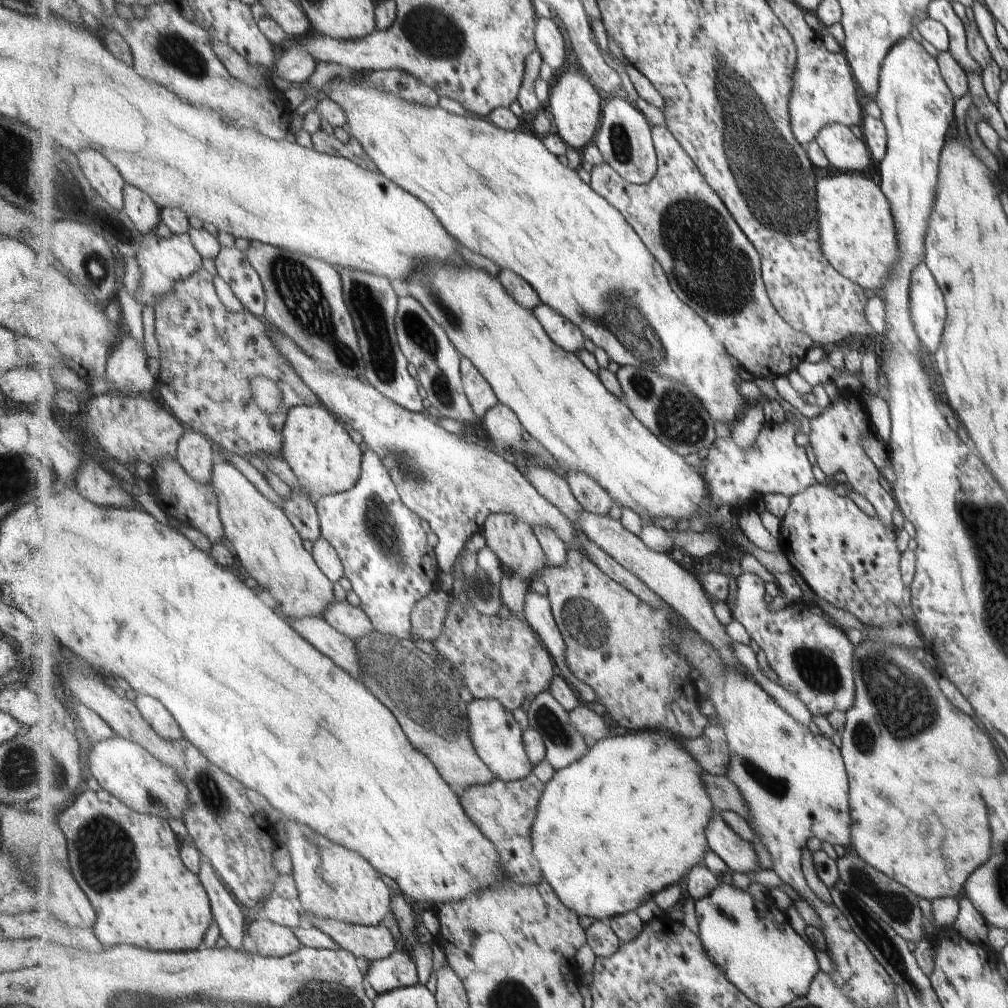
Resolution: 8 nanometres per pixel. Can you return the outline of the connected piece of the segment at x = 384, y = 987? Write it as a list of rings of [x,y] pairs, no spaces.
[[[396,951],[389,958],[371,961],[366,978],[377,995],[420,984],[418,966],[407,952]]]

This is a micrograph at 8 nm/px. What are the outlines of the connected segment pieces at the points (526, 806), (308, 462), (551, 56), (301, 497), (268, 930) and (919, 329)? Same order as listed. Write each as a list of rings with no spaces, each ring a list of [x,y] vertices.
[[[533,773],[524,780],[496,779],[491,784],[477,784],[459,793],[465,814],[479,826],[485,838],[489,838],[495,844],[505,870],[504,876],[518,884],[539,884],[545,881],[537,858],[534,857],[531,840],[531,826],[537,818],[545,786],[546,784]]]
[[[322,404],[292,409],[287,416],[283,438],[283,459],[299,476],[301,485],[309,488],[317,497],[352,490],[362,477],[364,452],[361,452],[361,446],[353,442],[338,418]]]
[[[539,17],[539,22],[536,23],[535,39],[543,61],[550,65],[555,75],[560,74],[567,60],[567,48],[565,48],[565,38],[559,26],[551,18]]]
[[[292,488],[293,496],[284,498],[284,510],[297,528],[302,540],[317,542],[322,536],[322,525],[316,508],[317,503],[311,502],[303,492]]]
[[[254,917],[248,934],[257,944],[258,953],[266,957],[285,957],[300,950],[302,942],[293,929],[266,918]]]
[[[922,261],[911,274],[910,312],[919,342],[933,355],[941,341],[945,306],[934,276]]]

